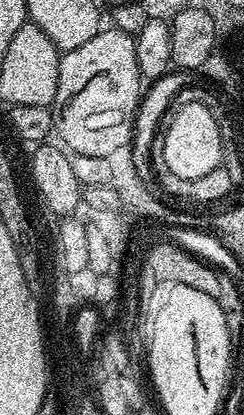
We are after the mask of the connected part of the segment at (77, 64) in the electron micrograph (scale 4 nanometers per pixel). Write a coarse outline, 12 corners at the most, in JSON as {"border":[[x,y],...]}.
{"border":[[102,28],[62,53],[51,107],[74,155],[133,141],[134,35]]}

